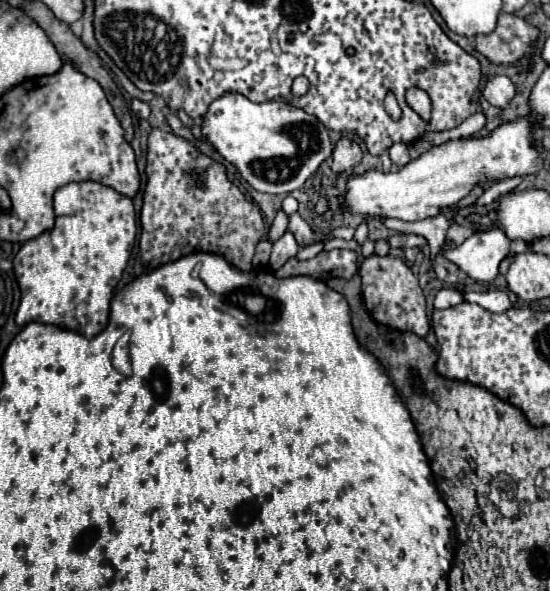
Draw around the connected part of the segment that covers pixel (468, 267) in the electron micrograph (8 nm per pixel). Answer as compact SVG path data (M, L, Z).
M502 229L476 231L462 245L442 251L442 255L474 281L492 283L500 273L500 263L510 255L510 241Z

